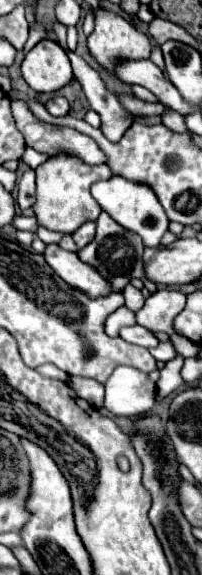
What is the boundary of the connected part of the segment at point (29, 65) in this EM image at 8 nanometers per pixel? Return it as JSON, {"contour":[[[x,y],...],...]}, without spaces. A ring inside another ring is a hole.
{"contour":[[[45,39],[25,55],[21,75],[33,91],[53,93],[71,81],[73,71],[65,49],[57,41]]]}

